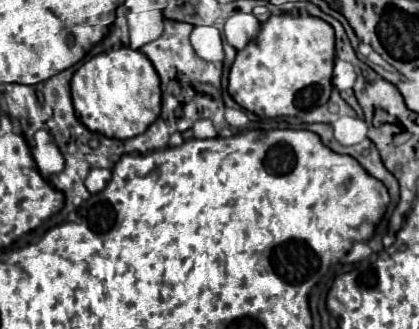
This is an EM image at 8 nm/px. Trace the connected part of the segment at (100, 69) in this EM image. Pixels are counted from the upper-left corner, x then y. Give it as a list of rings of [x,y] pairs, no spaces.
[[[129,46],[93,56],[71,78],[73,106],[79,120],[93,132],[127,140],[143,134],[161,112],[159,74],[151,60]]]

